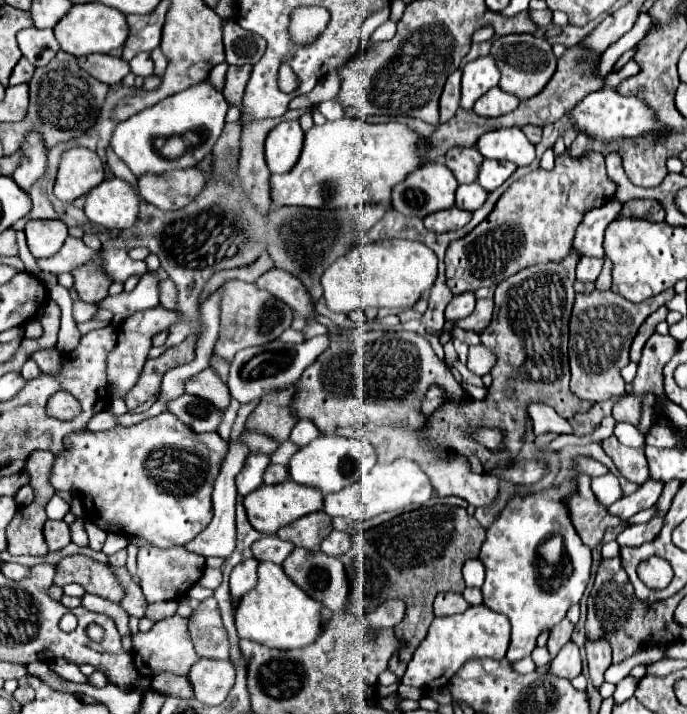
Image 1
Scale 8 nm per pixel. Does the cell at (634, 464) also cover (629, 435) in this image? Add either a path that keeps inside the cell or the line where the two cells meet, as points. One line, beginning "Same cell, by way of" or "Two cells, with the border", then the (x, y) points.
Two cells, with the border (614, 435), (623, 445), (632, 448), (645, 447)

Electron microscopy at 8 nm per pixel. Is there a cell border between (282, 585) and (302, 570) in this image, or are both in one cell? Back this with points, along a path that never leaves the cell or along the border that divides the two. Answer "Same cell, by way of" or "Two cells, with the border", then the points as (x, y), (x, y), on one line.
Two cells, with the border (282, 565), (284, 572), (310, 598), (320, 602), (322, 606), (330, 609), (333, 613)

